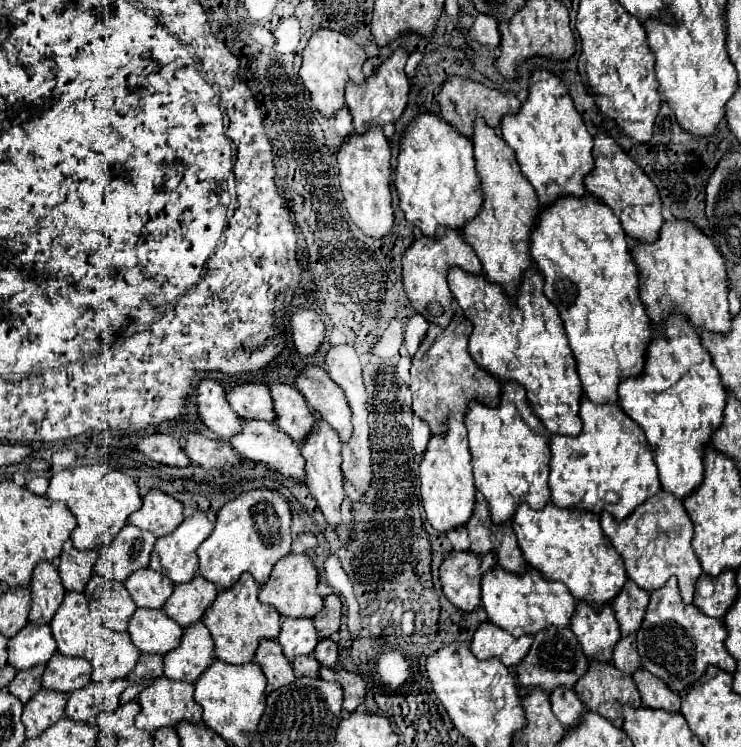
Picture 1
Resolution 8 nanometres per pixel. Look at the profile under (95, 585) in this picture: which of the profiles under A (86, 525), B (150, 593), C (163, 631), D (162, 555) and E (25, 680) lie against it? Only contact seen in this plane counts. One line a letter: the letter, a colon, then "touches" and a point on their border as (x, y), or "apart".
A: apart
B: touches (129, 594)
C: touches (129, 618)
D: apart
E: apart

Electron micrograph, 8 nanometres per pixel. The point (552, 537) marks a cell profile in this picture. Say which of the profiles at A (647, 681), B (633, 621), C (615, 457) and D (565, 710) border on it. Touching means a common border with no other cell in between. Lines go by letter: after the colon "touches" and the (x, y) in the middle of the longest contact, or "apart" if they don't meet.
A: apart
B: touches (619, 590)
C: touches (574, 507)
D: apart

